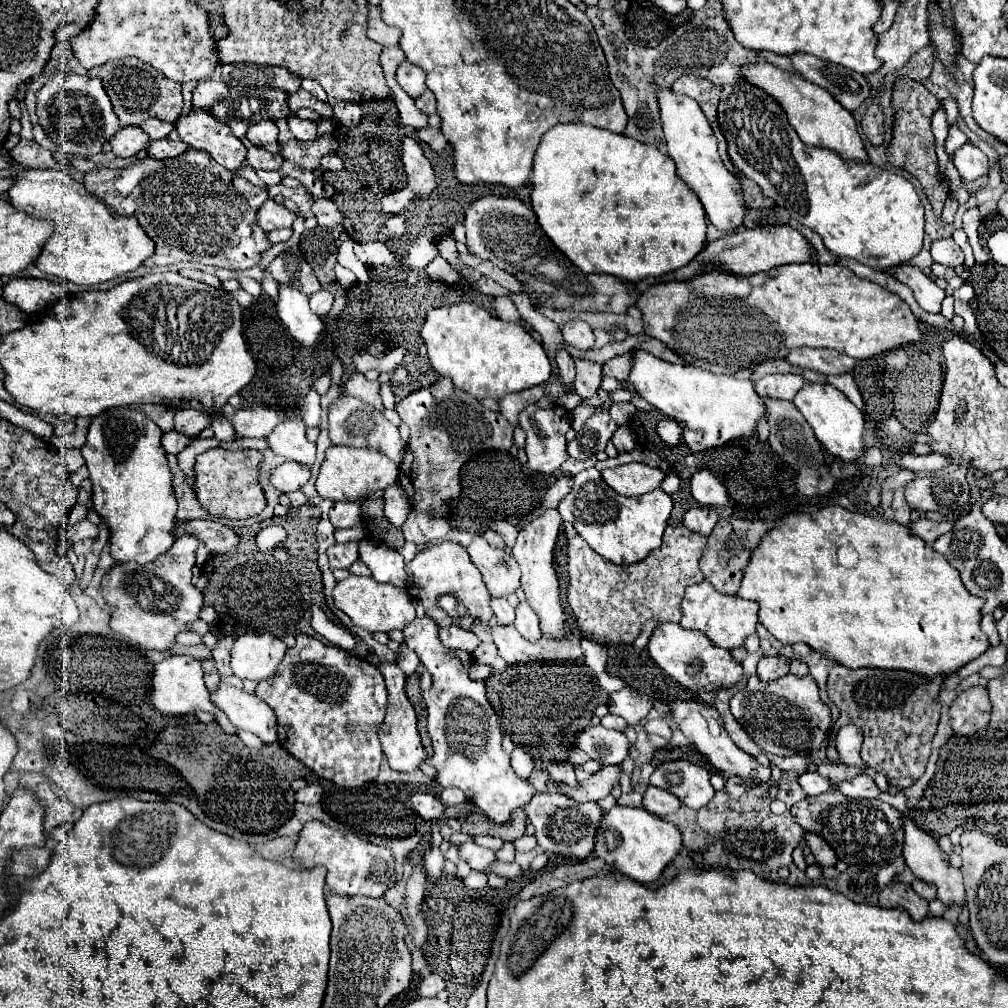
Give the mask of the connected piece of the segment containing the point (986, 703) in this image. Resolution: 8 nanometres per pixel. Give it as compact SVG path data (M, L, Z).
M973 686L965 690L957 700L951 704L949 710L951 724L955 734L975 734L977 730L985 728L991 716L991 700L989 692L983 686Z

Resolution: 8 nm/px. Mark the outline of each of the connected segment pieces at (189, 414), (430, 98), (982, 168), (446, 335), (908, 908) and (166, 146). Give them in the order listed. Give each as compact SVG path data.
M177 410L175 412L175 430L187 436L199 436L201 430L211 426L211 418L203 416L197 410Z
M425 90L417 100L415 100L415 106L425 112L427 116L433 116L437 112L437 104L435 104L435 96L431 90Z
M971 142L963 144L953 154L953 164L957 166L961 178L965 178L965 180L975 180L975 178L987 174L987 170L989 170L987 156L975 144L971 144Z
M473 302L441 306L427 312L421 338L429 350L431 366L441 376L449 376L459 390L479 400L501 400L507 394L547 382L551 374L545 350L519 324L503 322Z
M891 882L879 894L881 908L903 908L911 920L919 922L927 918L927 900L923 900L909 884Z
M163 138L163 140L155 140L149 144L149 156L153 156L153 158L175 158L181 152L185 152L187 148L189 146L185 146L181 140Z

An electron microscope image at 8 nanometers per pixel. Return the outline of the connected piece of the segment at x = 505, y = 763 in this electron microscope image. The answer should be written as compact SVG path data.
M427 616L415 618L409 626L403 628L403 634L405 634L405 644L423 660L425 668L433 676L433 686L427 692L423 692L423 700L427 704L427 730L433 740L433 756L427 762L437 770L439 786L443 786L443 788L453 786L453 788L463 790L467 800L475 802L489 816L489 820L493 820L497 824L505 824L515 808L525 806L535 796L535 788L531 782L519 778L513 772L513 768L509 764L509 756L501 748L503 734L499 728L497 714L487 700L485 684L469 678L469 666L473 664L473 658L467 652L457 652L457 650L445 648L437 636L437 624Z

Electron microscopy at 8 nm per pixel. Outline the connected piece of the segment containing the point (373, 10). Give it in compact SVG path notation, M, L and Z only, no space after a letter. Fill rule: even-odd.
M369 6L369 28L367 36L383 46L397 46L401 38L401 30L387 26L381 20L381 6Z

